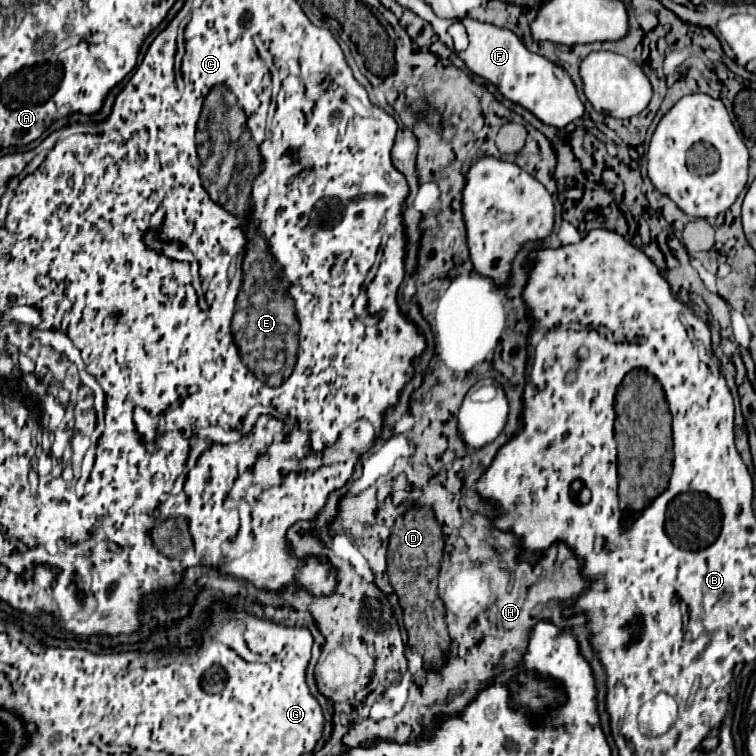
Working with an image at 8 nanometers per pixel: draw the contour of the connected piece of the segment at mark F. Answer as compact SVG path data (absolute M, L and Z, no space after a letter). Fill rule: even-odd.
M464 19L464 25L470 45L464 53L460 53L460 59L474 75L492 81L506 99L522 105L542 123L556 129L562 129L584 115L584 103L580 101L570 75L562 67L544 59L542 55L530 53L518 35L508 29L498 29L474 19Z

